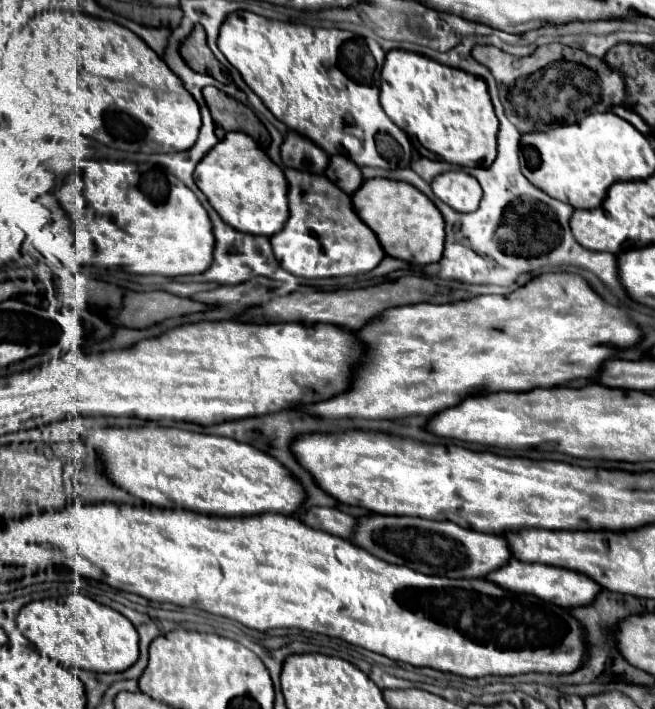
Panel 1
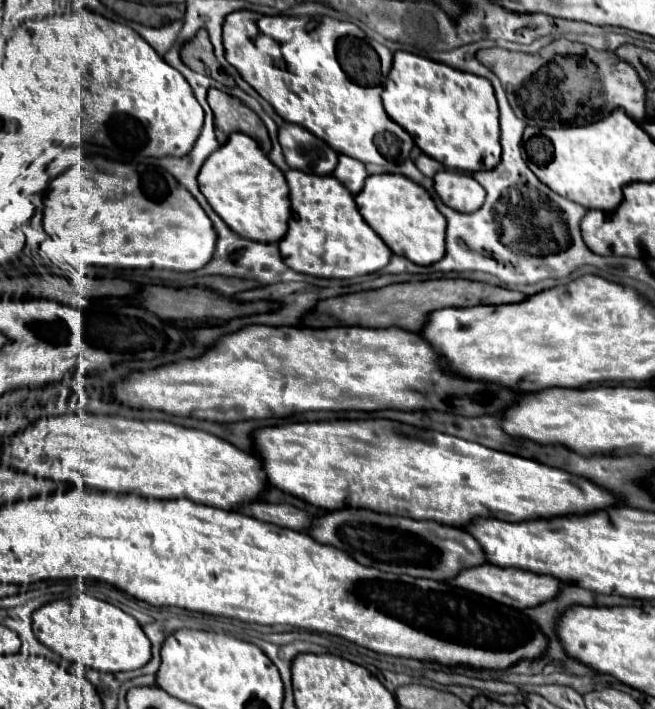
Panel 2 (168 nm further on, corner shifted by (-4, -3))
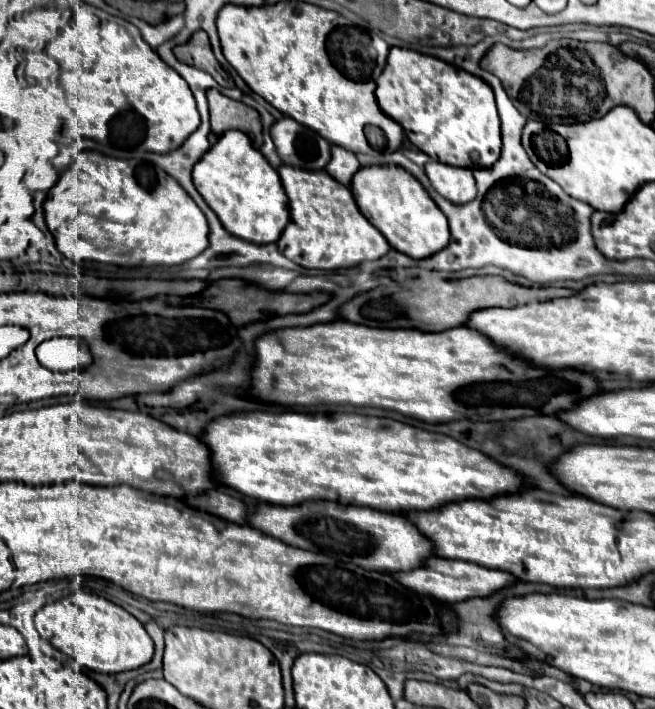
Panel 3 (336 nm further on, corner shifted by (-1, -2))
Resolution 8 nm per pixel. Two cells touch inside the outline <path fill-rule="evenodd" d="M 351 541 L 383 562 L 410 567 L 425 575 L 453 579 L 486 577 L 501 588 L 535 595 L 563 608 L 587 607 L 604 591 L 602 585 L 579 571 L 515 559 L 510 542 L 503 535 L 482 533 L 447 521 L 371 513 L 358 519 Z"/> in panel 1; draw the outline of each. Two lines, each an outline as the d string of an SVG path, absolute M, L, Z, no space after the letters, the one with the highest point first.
M372 514L358 519L351 540L383 562L410 567L425 575L453 579L484 578L502 570L514 559L510 542L503 535L487 534L447 521L419 517Z
M515 558L507 563L506 567L502 567L502 570L487 575L486 579L494 580L494 583L499 584L501 588L535 595L535 597L539 597L543 601L548 601L548 603L553 603L563 608L587 607L604 591L602 585L593 581L588 575L579 573L579 571L536 562L524 562Z

